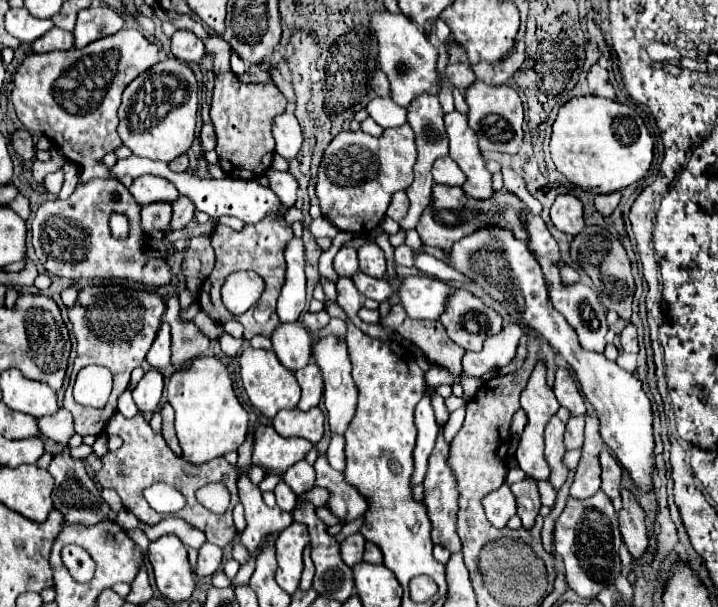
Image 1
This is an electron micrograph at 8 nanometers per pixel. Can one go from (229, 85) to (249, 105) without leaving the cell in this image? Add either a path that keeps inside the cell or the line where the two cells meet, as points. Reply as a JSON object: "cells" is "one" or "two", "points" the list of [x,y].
{"cells":"one","points":[[241,103]]}

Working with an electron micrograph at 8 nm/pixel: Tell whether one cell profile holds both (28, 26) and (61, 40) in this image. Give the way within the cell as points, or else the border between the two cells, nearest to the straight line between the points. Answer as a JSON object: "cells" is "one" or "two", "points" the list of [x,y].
{"cells":"two","points":[[28,46],[33,41],[36,41],[38,38],[41,38],[43,35],[45,35],[45,33],[48,33],[54,26]]}

